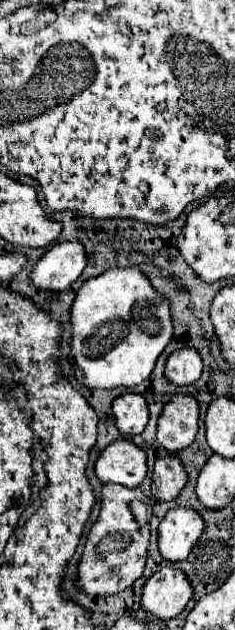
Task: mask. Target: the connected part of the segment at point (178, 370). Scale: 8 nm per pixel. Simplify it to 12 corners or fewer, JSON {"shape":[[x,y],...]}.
{"shape":[[178,349],[166,359],[164,377],[176,387],[202,375],[194,349]]}

